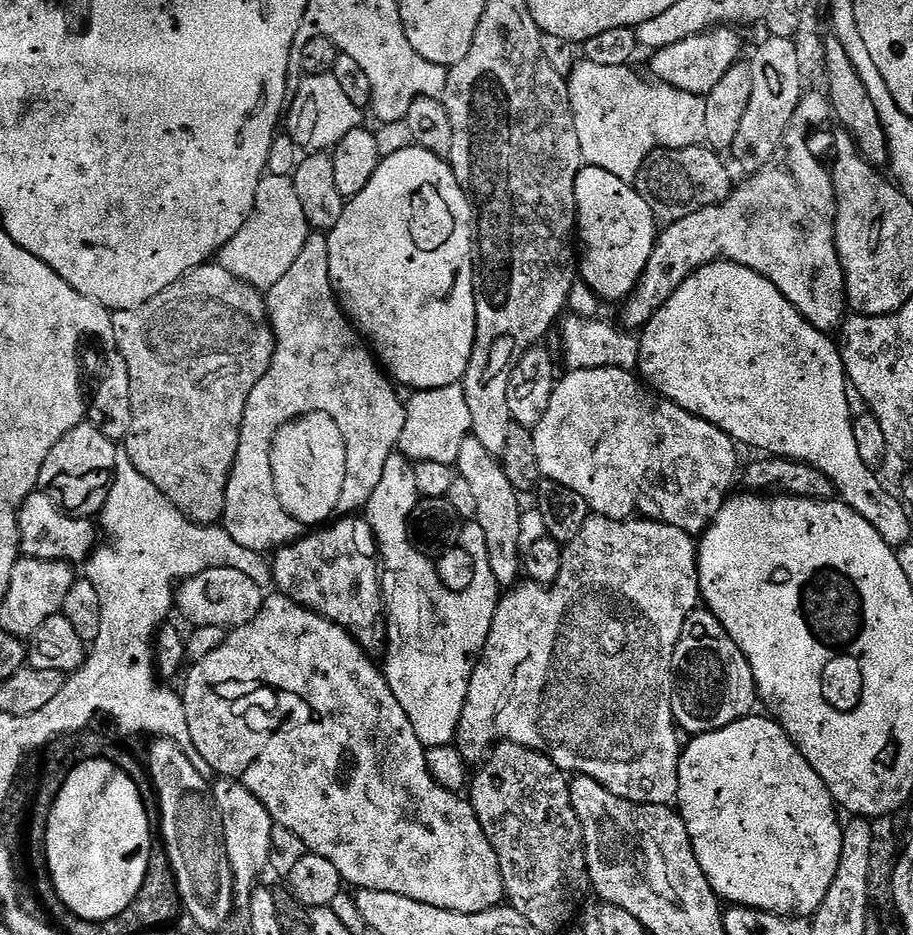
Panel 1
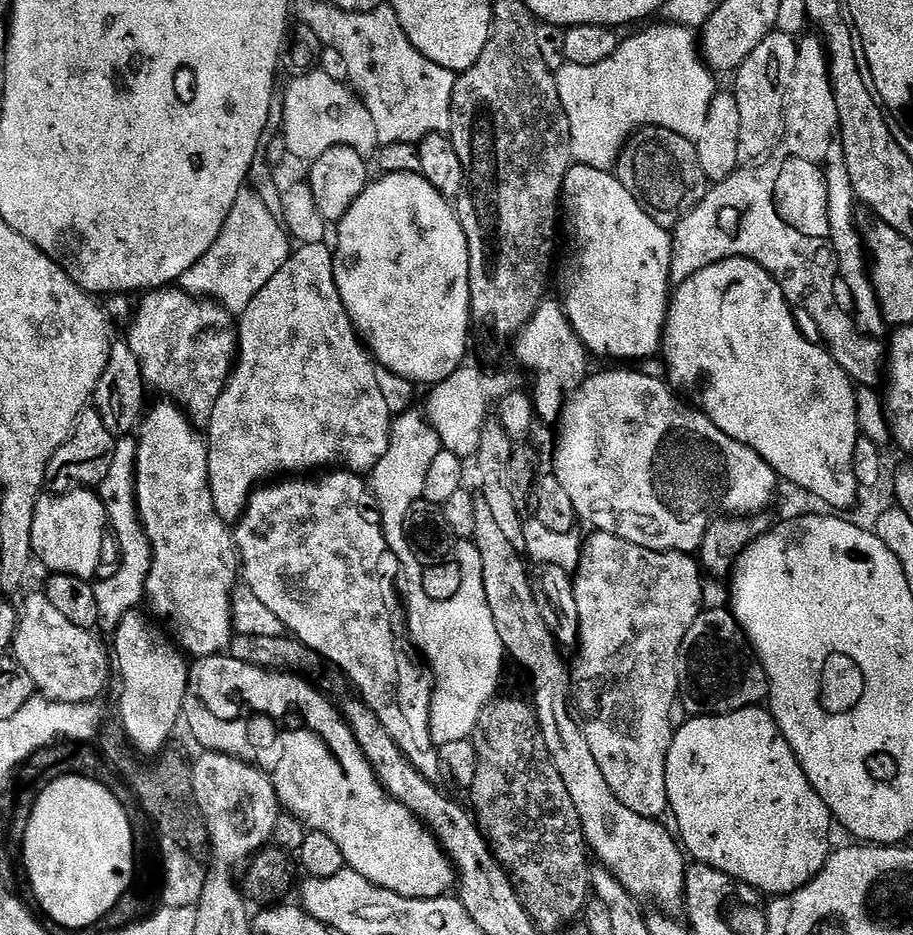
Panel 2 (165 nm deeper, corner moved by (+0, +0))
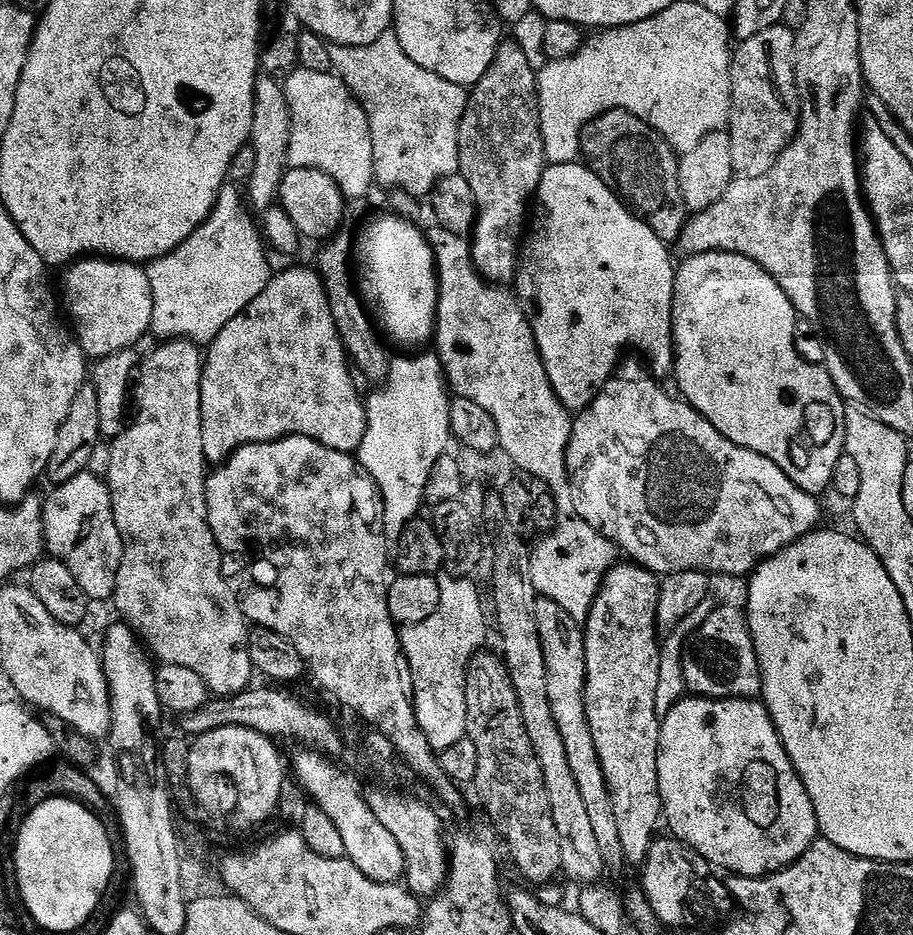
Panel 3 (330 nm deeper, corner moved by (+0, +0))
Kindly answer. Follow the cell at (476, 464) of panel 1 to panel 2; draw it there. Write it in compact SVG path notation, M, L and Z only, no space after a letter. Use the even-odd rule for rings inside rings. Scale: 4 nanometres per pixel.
M482 502L477 503L474 510L474 526L476 527L474 541L478 550L481 551L481 556L478 559L478 573L482 582L485 583L490 614L494 614L494 627L498 630L498 638L502 638L502 646L510 657L511 663L513 660L514 663L521 664L525 674L532 679L530 703L536 713L536 721L540 723L546 750L550 754L558 774L562 774L562 782L566 782L566 791L570 793L570 799L574 802L574 810L578 810L578 818L584 831L585 845L590 849L591 855L595 859L596 856L600 859L597 860L599 867L610 870L610 874L630 895L641 902L649 900L650 903L657 904L660 907L657 909L661 913L676 914L676 911L679 913L684 907L684 874L686 871L684 860L686 861L686 856L677 837L671 831L668 833L655 819L639 816L634 814L634 810L622 806L622 802L618 802L618 798L612 793L610 786L606 786L606 778L602 774L598 762L592 759L590 742L586 742L583 727L579 723L576 725L575 718L568 713L568 704L570 708L570 670L566 665L566 660L564 664L563 658L560 657L561 645L546 626L546 622L542 622L538 602L534 602L529 569L527 567L524 569L525 559L518 549L510 546L506 534L502 534L502 530L498 530L498 522L494 522L494 514L490 514L490 506L486 506Z

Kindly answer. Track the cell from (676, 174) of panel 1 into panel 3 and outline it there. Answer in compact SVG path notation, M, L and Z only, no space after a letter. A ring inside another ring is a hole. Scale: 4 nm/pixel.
M615 108L589 120L580 134L580 151L583 163L601 176L609 188L641 217L651 218L650 223L662 238L675 233L682 220L676 216L660 216L668 208L668 184L664 181L664 164L660 161L662 144L652 127L634 114Z

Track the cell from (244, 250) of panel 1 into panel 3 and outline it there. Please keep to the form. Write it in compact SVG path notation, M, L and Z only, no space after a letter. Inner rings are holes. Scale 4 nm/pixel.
M231 186L221 188L220 199L217 200L211 216L192 231L190 238L182 241L170 254L147 265L154 304L151 335L160 336L156 338L183 338L191 340L197 346L212 344L214 338L222 334L222 326L238 318L238 314L242 314L242 310L246 310L246 306L250 306L250 302L254 302L254 298L258 298L258 294L266 290L268 281L274 275L274 268L268 265L267 251L269 249L262 239L261 229L257 221L255 224L248 217L247 210L240 205L239 194Z

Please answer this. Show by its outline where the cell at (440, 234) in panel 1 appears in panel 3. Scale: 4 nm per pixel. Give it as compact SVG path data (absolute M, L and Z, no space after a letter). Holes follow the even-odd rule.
M380 216L368 229L364 232L364 237L360 240L360 264L364 267L364 288L362 284L362 296L366 301L367 307L370 309L371 315L374 317L375 323L378 325L379 331L383 333L389 341L393 340L396 344L401 344L401 349L404 350L416 350L419 344L424 344L433 339L436 331L436 298L438 295L438 285L436 282L436 261L434 259L433 249L430 247L425 233L419 232L414 225L408 220L403 220L400 216Z

